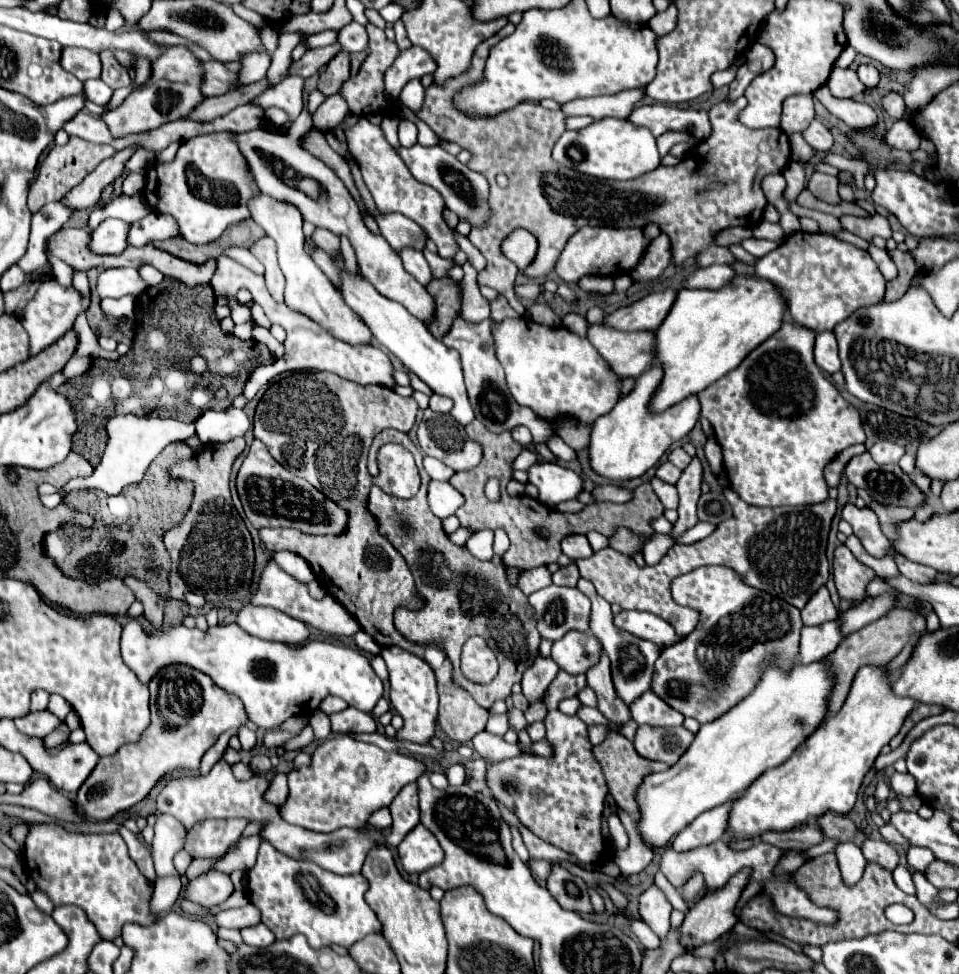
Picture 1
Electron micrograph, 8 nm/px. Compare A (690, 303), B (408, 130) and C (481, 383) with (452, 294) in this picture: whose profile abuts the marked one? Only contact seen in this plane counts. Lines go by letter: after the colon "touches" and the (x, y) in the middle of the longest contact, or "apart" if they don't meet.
A: apart
B: apart
C: touches (450, 324)

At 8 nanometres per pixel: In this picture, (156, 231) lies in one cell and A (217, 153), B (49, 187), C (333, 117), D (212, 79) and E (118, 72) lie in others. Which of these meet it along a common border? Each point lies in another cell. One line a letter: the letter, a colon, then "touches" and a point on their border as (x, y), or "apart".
A: touches (172, 217)
B: apart
C: apart
D: apart
E: apart

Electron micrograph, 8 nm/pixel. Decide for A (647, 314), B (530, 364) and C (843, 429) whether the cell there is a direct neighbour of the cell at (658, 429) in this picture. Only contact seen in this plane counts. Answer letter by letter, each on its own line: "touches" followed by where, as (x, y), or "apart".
A: apart
B: touches (606, 412)
C: touches (699, 405)

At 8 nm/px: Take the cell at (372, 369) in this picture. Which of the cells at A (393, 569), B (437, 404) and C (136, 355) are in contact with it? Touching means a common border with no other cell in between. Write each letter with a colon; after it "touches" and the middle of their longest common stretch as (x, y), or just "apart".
A: touches (346, 379)
B: apart
C: touches (252, 371)

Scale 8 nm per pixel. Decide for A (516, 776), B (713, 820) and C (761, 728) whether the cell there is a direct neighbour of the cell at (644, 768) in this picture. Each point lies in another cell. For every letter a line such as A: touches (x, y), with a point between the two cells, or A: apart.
A: touches (601, 769)
B: apart
C: touches (640, 784)

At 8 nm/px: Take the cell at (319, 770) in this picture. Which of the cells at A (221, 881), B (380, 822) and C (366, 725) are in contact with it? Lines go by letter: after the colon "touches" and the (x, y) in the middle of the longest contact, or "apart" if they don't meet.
A: apart
B: touches (375, 811)
C: touches (341, 733)

